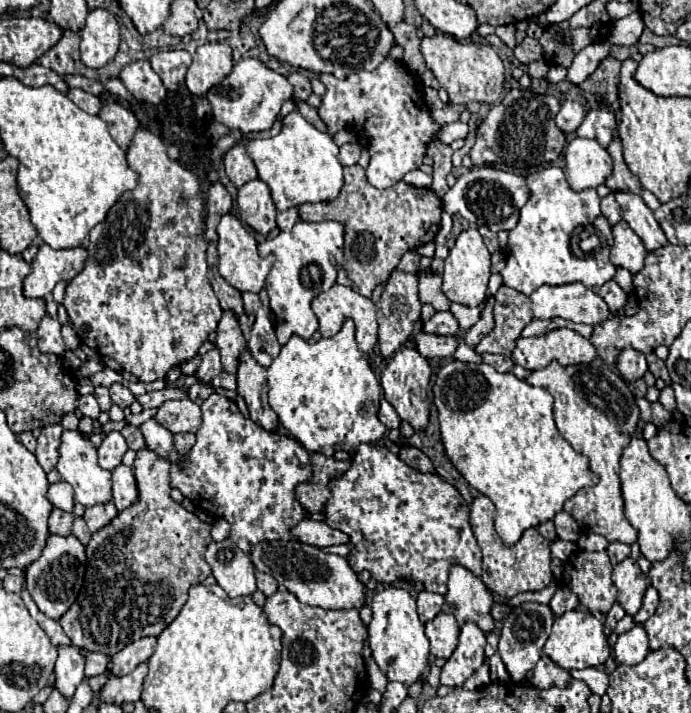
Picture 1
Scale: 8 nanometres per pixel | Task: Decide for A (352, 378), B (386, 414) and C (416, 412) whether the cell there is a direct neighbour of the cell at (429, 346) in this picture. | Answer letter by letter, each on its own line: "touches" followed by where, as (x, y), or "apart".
A: apart
B: apart
C: touches (421, 354)

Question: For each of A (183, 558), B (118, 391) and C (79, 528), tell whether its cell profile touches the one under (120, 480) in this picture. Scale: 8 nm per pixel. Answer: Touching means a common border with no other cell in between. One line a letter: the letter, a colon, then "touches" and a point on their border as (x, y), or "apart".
A: touches (136, 491)
B: apart
C: apart

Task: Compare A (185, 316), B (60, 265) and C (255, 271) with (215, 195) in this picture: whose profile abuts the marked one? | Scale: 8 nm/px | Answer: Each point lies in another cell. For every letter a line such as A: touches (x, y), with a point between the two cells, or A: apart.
A: touches (204, 218)
B: apart
C: touches (217, 225)

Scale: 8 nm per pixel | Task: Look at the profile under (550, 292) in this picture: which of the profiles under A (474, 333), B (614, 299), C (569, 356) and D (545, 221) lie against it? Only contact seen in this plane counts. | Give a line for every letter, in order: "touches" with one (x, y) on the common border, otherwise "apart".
A: touches (491, 330)
B: touches (604, 300)
C: touches (515, 346)
D: touches (549, 285)

